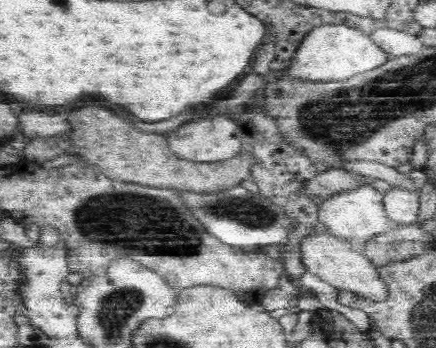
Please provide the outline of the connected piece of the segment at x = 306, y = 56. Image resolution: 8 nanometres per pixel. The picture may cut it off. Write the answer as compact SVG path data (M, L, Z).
M321 24L316 26L302 40L300 49L293 57L286 74L300 76L307 80L345 80L351 76L373 70L385 64L391 56L369 35L355 26L343 24Z

